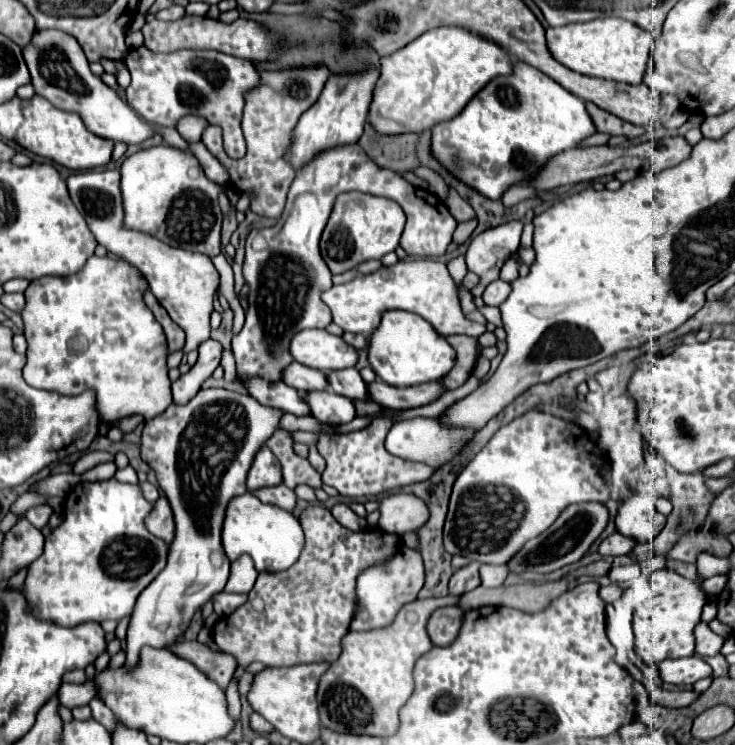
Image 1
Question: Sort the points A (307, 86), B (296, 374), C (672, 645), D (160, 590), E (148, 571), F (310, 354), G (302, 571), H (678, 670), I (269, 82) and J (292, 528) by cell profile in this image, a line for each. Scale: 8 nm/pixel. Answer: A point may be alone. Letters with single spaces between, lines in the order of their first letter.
A I
B
C
D
E
F
G
H
J

